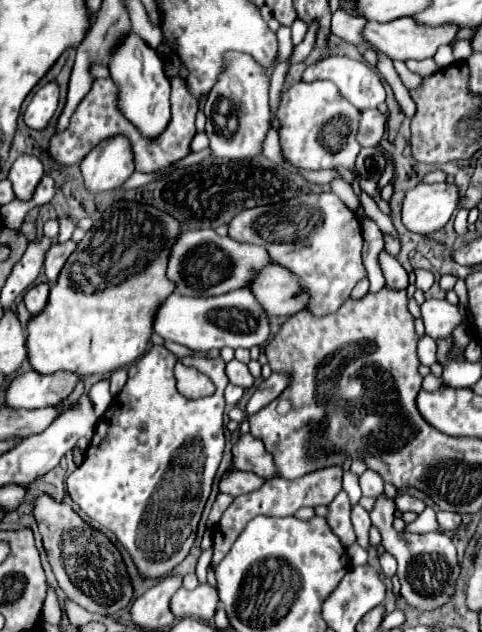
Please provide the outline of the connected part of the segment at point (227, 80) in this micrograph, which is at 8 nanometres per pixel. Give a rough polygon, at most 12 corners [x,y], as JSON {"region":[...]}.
{"region":[[227,54],[205,106],[213,156],[251,160],[269,130],[269,72]]}

